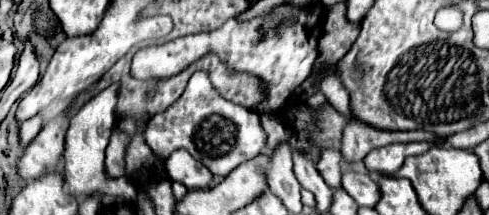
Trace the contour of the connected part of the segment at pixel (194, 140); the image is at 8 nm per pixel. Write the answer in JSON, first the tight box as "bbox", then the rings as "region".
{"bbox":[145,73,265,177],"region":[[[195,73],[179,103],[173,103],[165,113],[155,115],[145,129],[147,145],[163,157],[169,157],[175,149],[189,151],[197,161],[201,161],[213,175],[225,177],[239,163],[253,159],[265,151],[265,133],[259,121],[259,113],[247,111],[223,99],[209,83],[207,73]]]}

